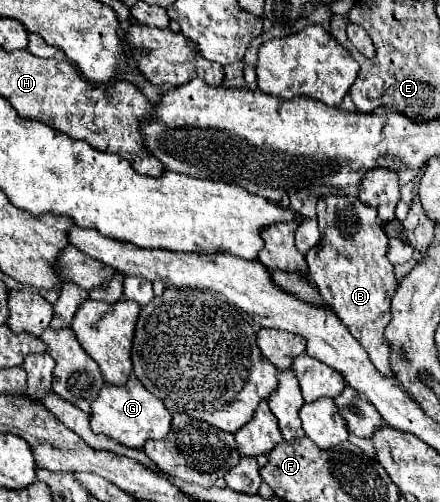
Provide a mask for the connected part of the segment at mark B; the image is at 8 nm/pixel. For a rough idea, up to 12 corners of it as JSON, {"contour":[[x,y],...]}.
{"contour":[[320,197],[310,279],[382,375],[398,283],[376,211]]}

